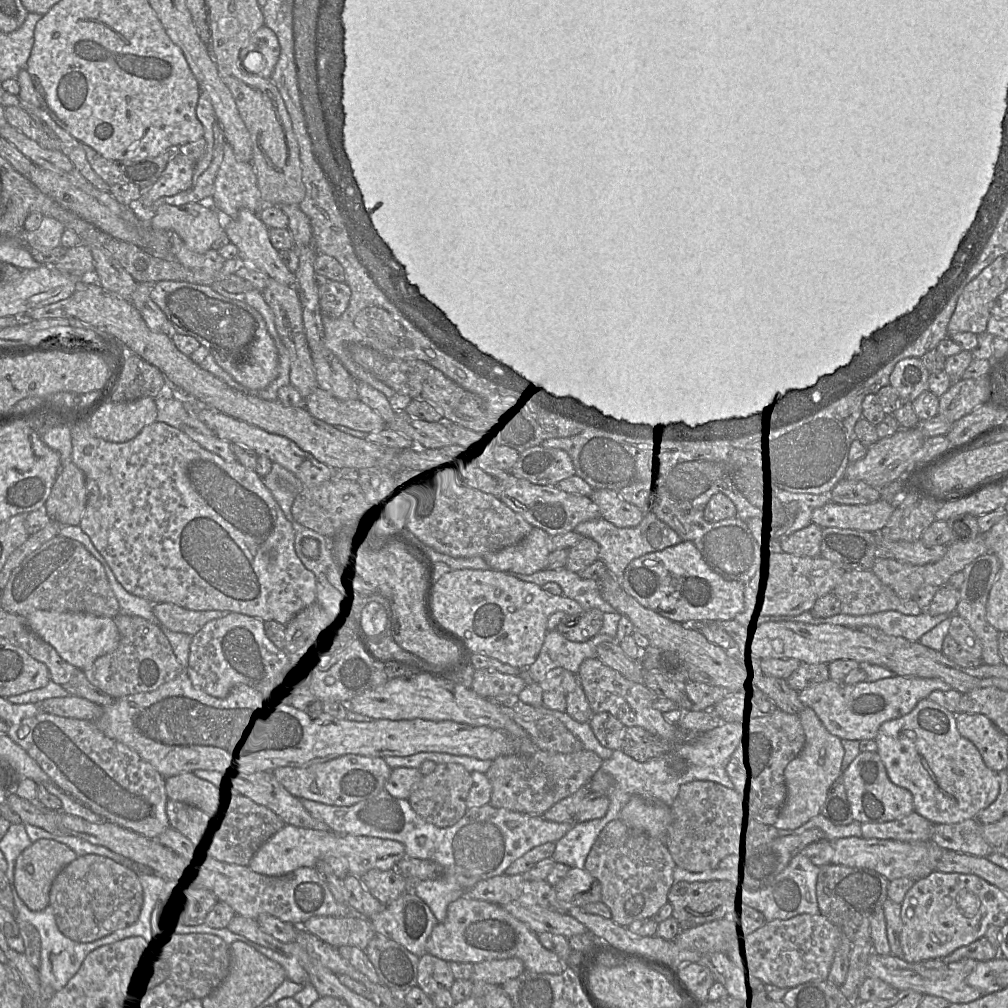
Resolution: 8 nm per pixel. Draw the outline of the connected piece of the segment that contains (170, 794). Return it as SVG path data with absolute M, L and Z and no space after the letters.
M193 773L166 778L165 792L168 799L193 806L212 821L222 813L225 798L221 792Z

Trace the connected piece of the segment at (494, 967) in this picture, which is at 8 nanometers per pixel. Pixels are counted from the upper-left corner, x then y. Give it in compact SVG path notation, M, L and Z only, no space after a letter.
M518 958L484 961L474 964L472 980L502 985L524 971L525 966Z

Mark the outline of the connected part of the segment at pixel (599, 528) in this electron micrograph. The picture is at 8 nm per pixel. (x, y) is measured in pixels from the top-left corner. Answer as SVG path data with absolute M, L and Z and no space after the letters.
M644 515L639 525L632 528L619 528L604 518L598 517L580 523L574 531L598 543L598 559L603 561L607 571L616 577L621 577L625 568L632 560L645 554L674 546L682 541L674 530L666 525L659 517L653 515Z

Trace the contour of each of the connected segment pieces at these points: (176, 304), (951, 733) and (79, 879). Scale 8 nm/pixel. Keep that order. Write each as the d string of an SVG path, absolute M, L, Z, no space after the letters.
M159 281L152 285L151 299L172 323L173 332L191 336L205 346L217 364L249 390L265 389L278 375L279 355L262 315L247 303L224 297L211 286L186 281Z
M928 698L908 714L884 722L875 741L889 779L910 791L914 811L935 825L974 819L999 794L998 772L987 767L976 746L959 733L956 714Z
M96 854L79 856L53 880L49 893L58 929L69 939L88 943L132 924L137 918L142 887L135 869Z

